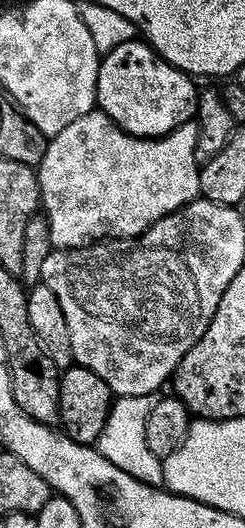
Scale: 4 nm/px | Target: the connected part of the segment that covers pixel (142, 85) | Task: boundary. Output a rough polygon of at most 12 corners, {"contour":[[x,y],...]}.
{"contour":[[143,39],[102,56],[96,103],[123,132],[195,117],[193,77]]}

